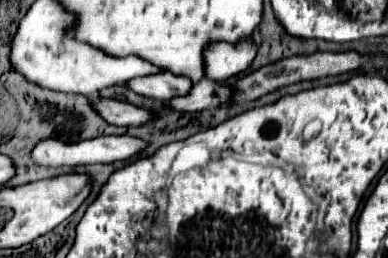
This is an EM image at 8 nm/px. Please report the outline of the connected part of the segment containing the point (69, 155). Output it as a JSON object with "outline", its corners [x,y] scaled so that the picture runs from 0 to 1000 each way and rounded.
{"outline":[[[253,527],[242,543],[216,543],[201,558],[165,558],[160,543],[129,535],[108,543],[88,581],[82,612],[108,643],[227,643],[227,636],[289,636],[304,620],[330,620],[381,574],[381,550],[345,527]]]}

